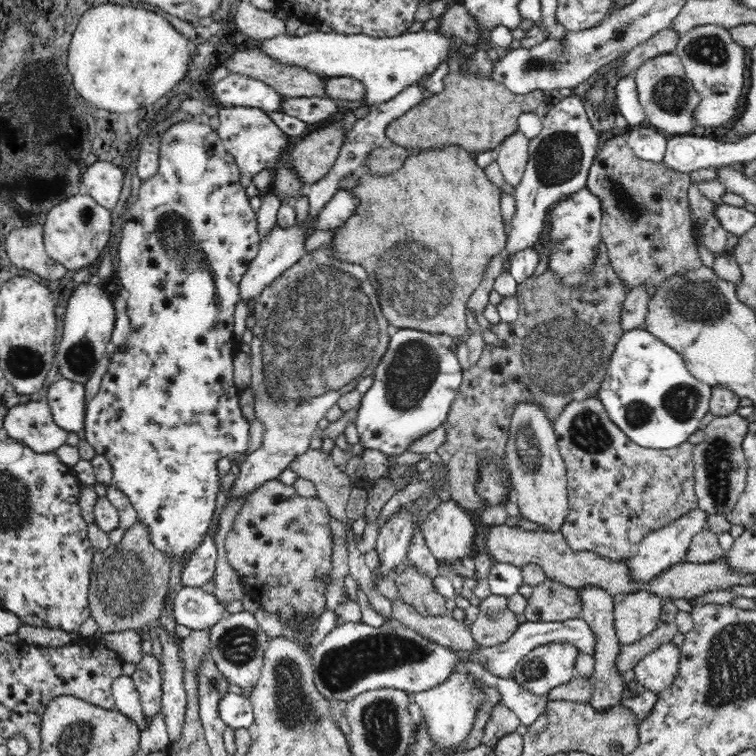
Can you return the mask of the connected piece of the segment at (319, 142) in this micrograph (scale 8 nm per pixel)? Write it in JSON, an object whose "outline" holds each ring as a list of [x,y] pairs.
{"outline":[[[334,122],[296,140],[290,150],[290,168],[294,168],[300,182],[314,186],[318,180],[322,180],[334,168],[346,138],[348,132],[344,130],[342,122]]]}

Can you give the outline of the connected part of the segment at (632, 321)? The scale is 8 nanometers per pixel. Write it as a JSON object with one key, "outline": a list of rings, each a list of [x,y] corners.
{"outline":[[[646,284],[634,286],[628,290],[626,300],[622,304],[622,330],[624,334],[630,330],[640,330],[640,326],[646,324],[646,314],[650,306],[650,292]]]}

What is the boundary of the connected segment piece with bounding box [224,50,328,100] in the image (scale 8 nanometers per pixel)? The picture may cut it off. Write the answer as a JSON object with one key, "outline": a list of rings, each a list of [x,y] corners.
{"outline":[[[244,50],[244,52],[234,52],[224,68],[228,68],[228,72],[236,72],[236,74],[246,74],[250,78],[256,78],[264,84],[268,84],[270,88],[274,88],[278,94],[282,94],[282,98],[324,98],[326,96],[326,76],[322,74],[314,74],[306,68],[298,68],[298,66],[286,66],[282,62],[276,62],[272,56],[264,54],[262,50]]]}

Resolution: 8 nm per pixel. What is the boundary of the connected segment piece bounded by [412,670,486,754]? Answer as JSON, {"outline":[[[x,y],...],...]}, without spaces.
{"outline":[[[458,670],[448,674],[448,678],[438,686],[416,692],[412,696],[414,696],[414,702],[422,708],[422,720],[428,728],[432,742],[442,752],[448,752],[448,754],[450,752],[454,754],[462,746],[462,742],[466,742],[476,720],[476,712],[486,702],[486,694],[482,692],[482,686],[478,684],[478,680],[472,674],[460,674]]]}

